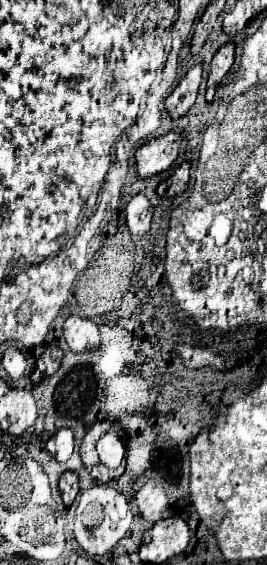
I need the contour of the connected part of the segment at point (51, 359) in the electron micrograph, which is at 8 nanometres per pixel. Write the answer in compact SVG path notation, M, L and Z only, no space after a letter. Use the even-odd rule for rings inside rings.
M55 344L47 346L47 350L39 356L39 360L37 360L37 364L35 364L33 372L31 372L31 380L35 384L39 384L43 378L55 374L59 364L61 364L61 358L63 358L63 352L61 352L59 346L55 346Z

